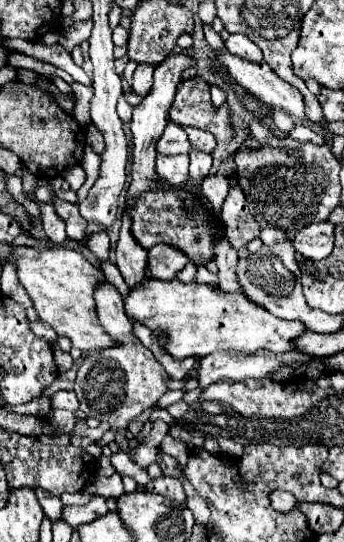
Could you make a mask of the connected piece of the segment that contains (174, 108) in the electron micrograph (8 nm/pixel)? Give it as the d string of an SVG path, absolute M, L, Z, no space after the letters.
M201 76L187 78L179 84L177 96L171 104L169 118L175 124L207 130L217 138L217 142L233 140L237 136L231 124L229 106L227 104L219 108L213 106L211 94L209 94L209 82L203 80Z

